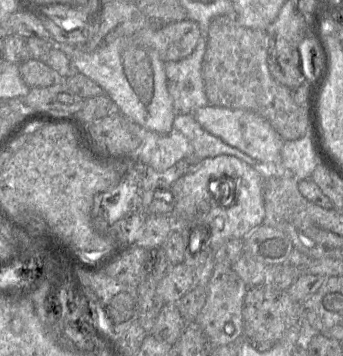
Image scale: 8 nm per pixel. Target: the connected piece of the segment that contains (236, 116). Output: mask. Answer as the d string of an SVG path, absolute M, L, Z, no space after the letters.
M209 104L198 108L192 115L207 132L251 158L261 163L280 162L280 153L284 141L271 124L259 114L246 109L230 109Z

